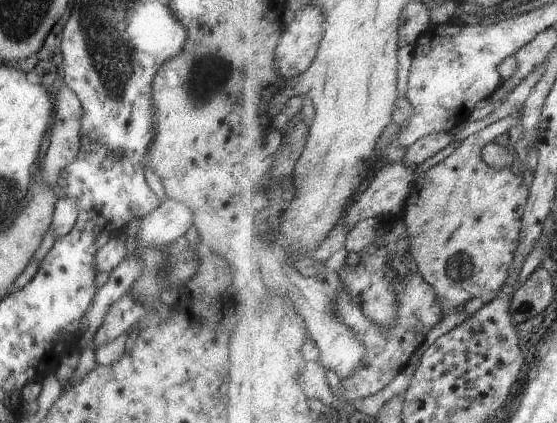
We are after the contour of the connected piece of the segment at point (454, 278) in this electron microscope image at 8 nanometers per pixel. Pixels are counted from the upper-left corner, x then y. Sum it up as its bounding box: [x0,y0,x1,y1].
[404,110,531,314]

